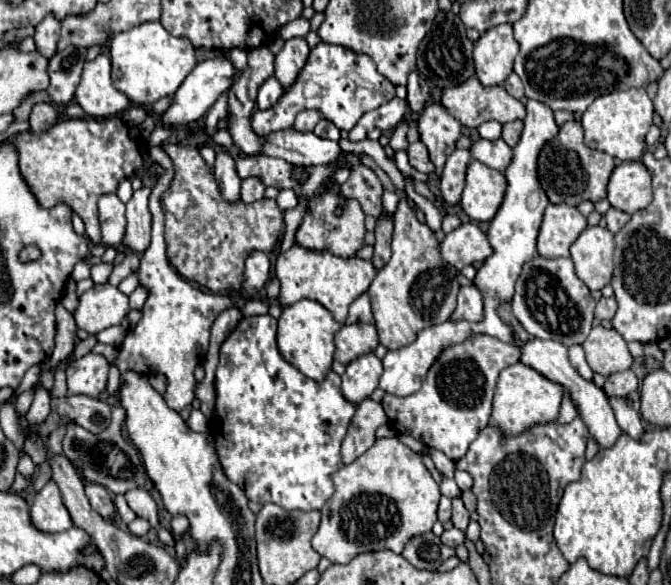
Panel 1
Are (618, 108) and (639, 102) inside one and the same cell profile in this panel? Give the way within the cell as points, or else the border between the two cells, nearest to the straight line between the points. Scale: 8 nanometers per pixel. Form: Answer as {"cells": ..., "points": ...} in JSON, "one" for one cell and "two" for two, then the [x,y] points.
{"cells":"one","points":[[630,107]]}

